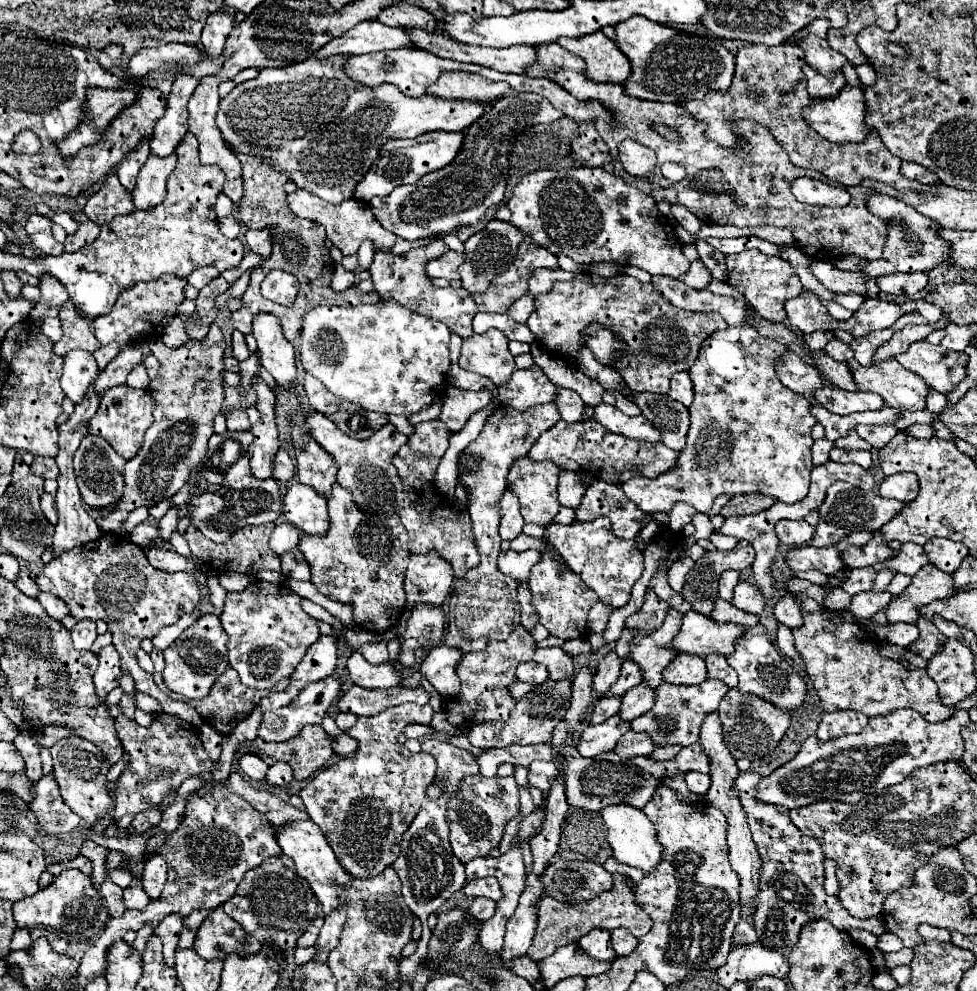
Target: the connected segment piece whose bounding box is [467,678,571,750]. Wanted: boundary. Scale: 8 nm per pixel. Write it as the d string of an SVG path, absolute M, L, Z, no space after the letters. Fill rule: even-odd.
M547 678L543 684L535 686L531 692L527 692L523 698L517 700L509 720L477 724L467 732L467 738L475 748L483 750L505 748L509 744L551 744L551 732L555 730L555 724L563 720L569 702L571 702L571 678L567 680Z

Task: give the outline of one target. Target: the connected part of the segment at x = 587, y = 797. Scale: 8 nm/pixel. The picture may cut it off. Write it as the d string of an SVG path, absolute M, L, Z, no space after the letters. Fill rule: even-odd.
M568 735L566 750L563 750L563 770L565 775L565 792L567 792L567 802L573 808L583 808L583 810L593 810L599 812L601 808L609 804L631 804L635 808L643 808L657 786L661 784L661 778L667 774L677 774L677 772L709 772L709 758L703 752L701 744L691 744L687 748L681 748L675 760L669 762L655 762L651 758L639 756L631 760L621 760L615 756L615 752L605 752L597 756L597 764L593 758L583 758L573 747L572 735Z

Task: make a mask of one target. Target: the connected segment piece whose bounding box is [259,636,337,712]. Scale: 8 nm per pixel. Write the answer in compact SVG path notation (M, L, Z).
M321 636L305 654L301 664L291 674L291 682L283 692L269 692L261 698L259 706L267 710L275 710L291 704L291 700L311 682L323 680L331 676L337 666L337 644L329 636Z

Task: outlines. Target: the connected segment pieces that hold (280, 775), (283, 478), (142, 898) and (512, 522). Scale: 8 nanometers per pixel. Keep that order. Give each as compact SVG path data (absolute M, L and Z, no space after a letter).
M275 764L267 770L267 782L273 786L287 786L293 780L291 768L287 764Z
M279 450L275 454L275 472L273 472L271 478L277 480L277 482L289 482L293 476L295 476L295 462L293 462L293 458L285 450Z
M135 874L133 882L123 890L124 903L127 909L143 910L149 904L149 896L143 892L141 878Z
M509 490L501 496L499 500L499 510L501 510L501 524L499 524L499 536L501 540L513 540L521 534L523 528L523 516L519 514L519 502L517 496L511 494Z

